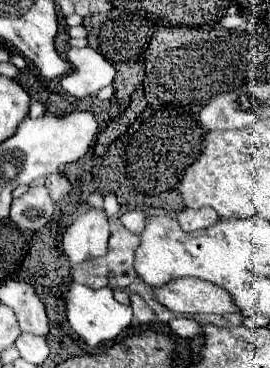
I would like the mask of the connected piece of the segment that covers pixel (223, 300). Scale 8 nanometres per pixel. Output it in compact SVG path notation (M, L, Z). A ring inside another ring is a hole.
M179 278L169 282L167 286L161 286L155 292L155 298L167 306L173 312L179 314L231 314L231 312L239 312L239 308L235 308L231 294L225 288L219 288L217 284L209 284L205 280L199 278Z

